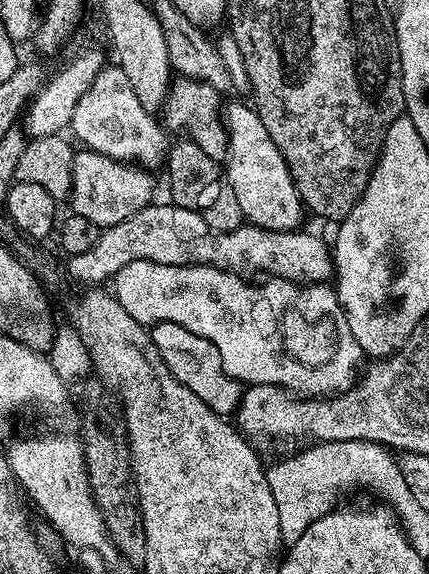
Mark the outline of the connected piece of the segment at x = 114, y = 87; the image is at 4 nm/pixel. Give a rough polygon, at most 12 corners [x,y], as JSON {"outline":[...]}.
{"outline":[[105,66],[69,128],[82,147],[153,168],[166,131]]}

